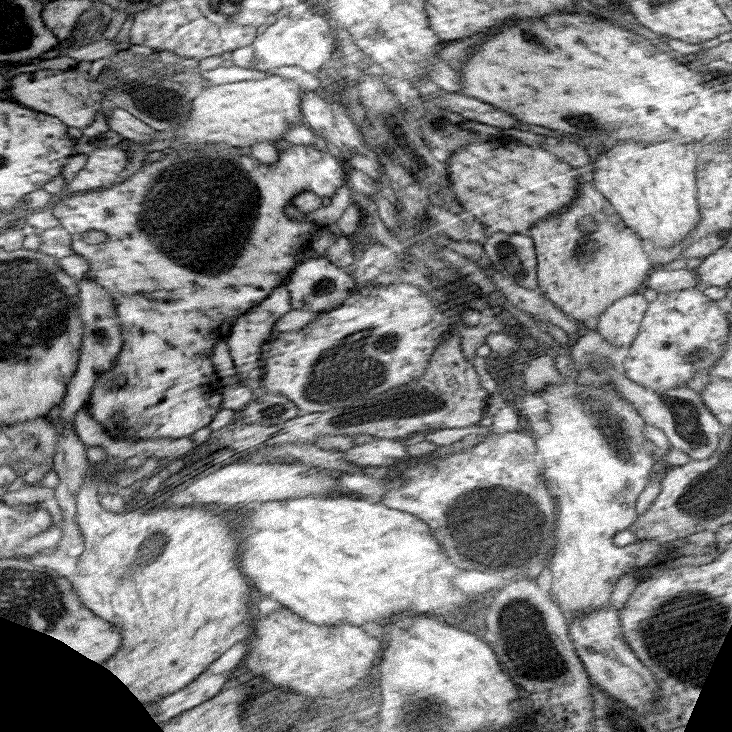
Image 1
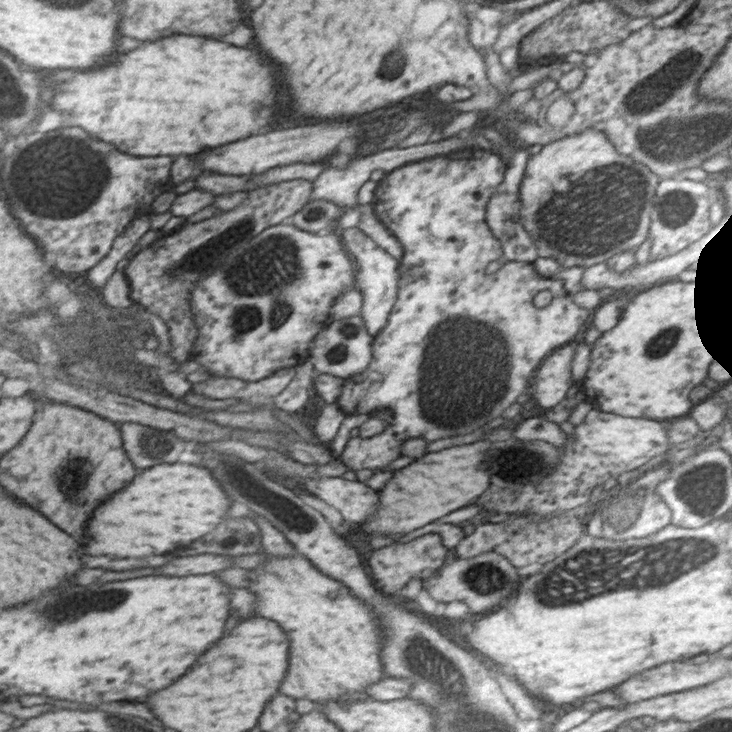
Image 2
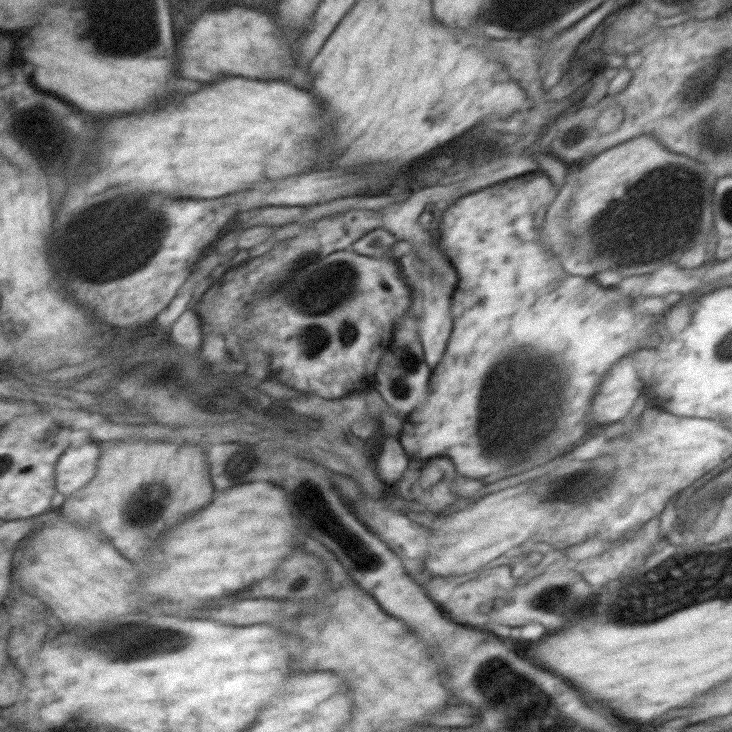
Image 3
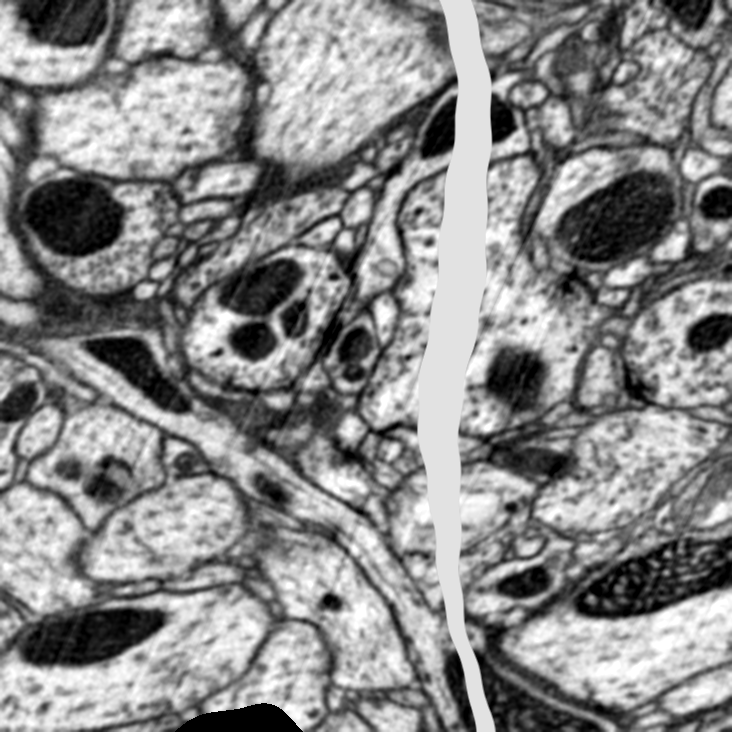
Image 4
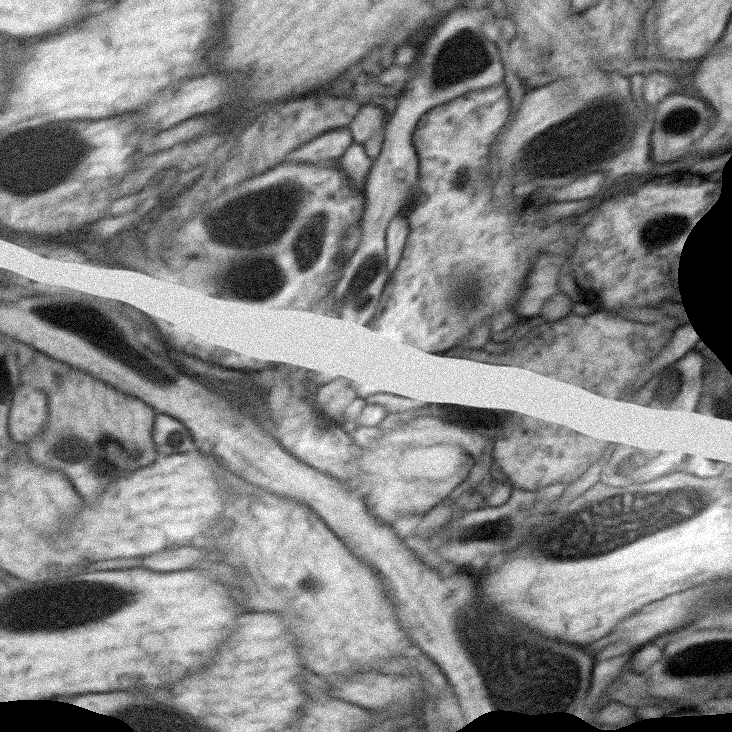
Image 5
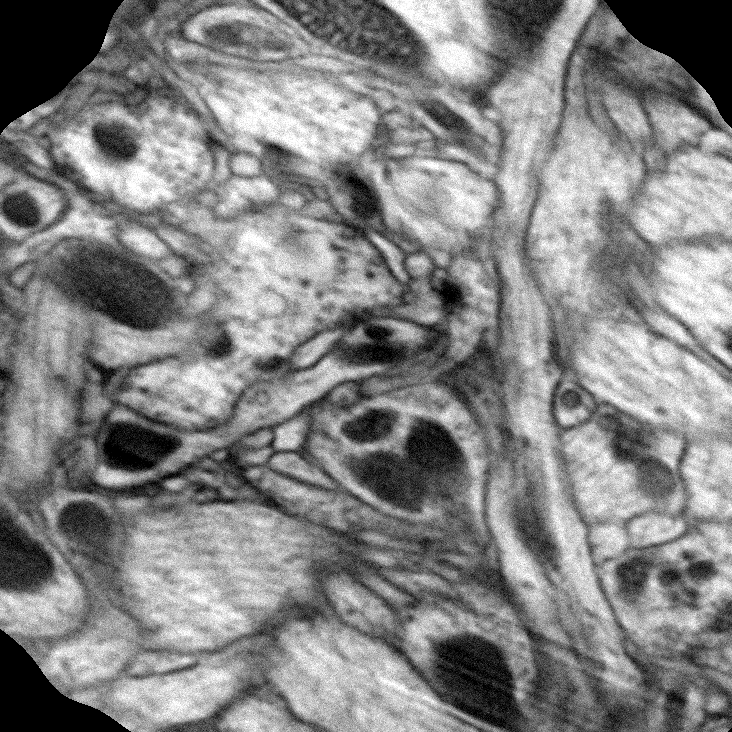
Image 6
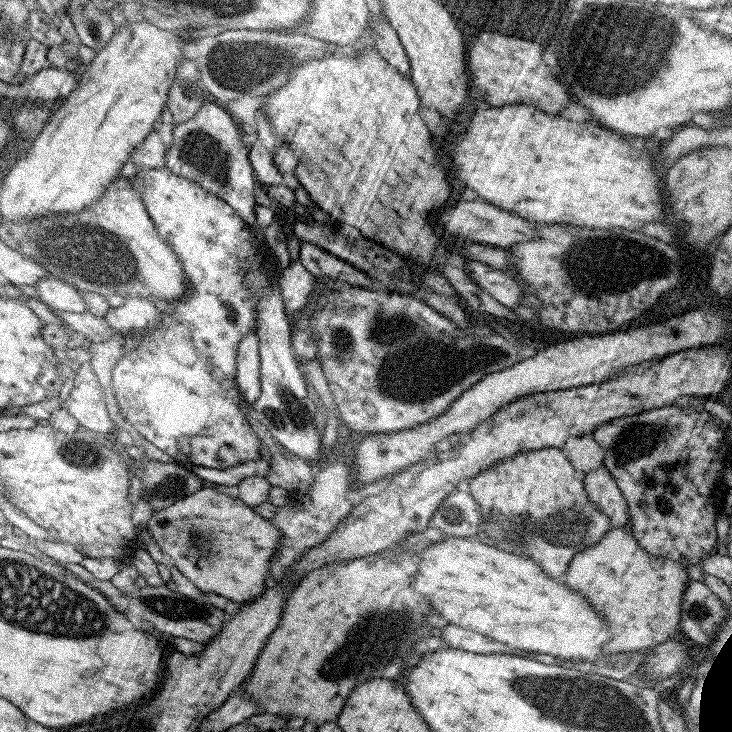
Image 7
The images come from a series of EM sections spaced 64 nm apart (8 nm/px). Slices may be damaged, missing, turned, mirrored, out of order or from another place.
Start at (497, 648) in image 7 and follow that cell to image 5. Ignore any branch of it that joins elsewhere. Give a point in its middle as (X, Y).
(183, 557)

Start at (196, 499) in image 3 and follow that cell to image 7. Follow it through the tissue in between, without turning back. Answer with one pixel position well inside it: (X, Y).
(515, 494)

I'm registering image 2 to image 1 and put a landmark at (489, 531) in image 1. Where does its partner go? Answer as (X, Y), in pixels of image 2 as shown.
(69, 169)

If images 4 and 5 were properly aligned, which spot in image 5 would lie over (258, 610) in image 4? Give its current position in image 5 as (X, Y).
(231, 600)

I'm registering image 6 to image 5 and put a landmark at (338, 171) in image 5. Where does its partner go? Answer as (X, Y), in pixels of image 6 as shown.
(305, 445)

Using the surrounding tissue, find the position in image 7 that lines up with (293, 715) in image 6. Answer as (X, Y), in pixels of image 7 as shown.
(513, 102)

